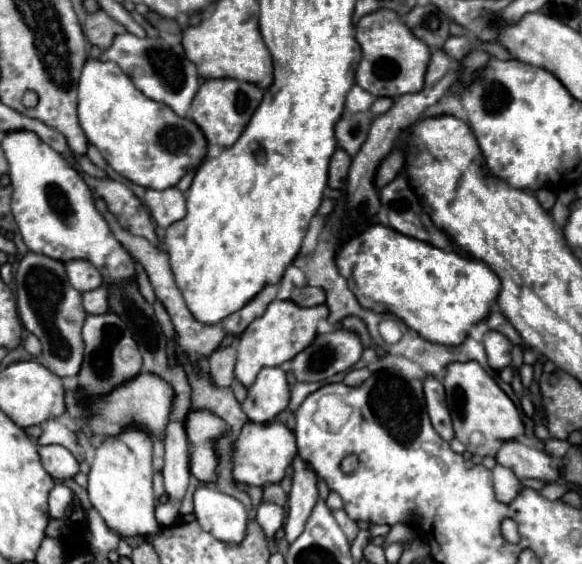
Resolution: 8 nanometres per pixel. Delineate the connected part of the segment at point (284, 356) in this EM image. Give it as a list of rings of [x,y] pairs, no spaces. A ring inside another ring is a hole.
[[[272,301],[264,315],[256,317],[238,339],[238,359],[236,359],[236,381],[244,387],[250,387],[256,381],[256,375],[262,367],[278,367],[294,359],[304,347],[316,337],[316,325],[328,315],[326,305],[316,307],[298,307],[292,301]]]

